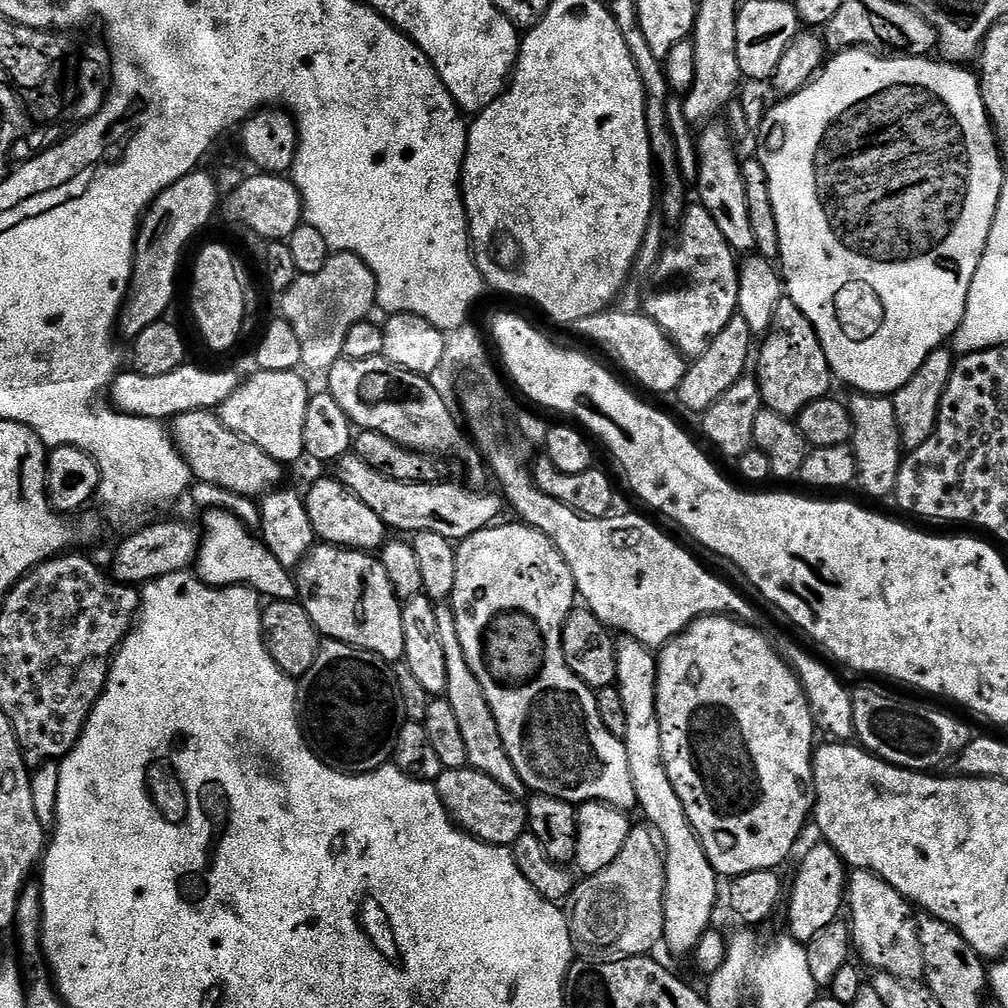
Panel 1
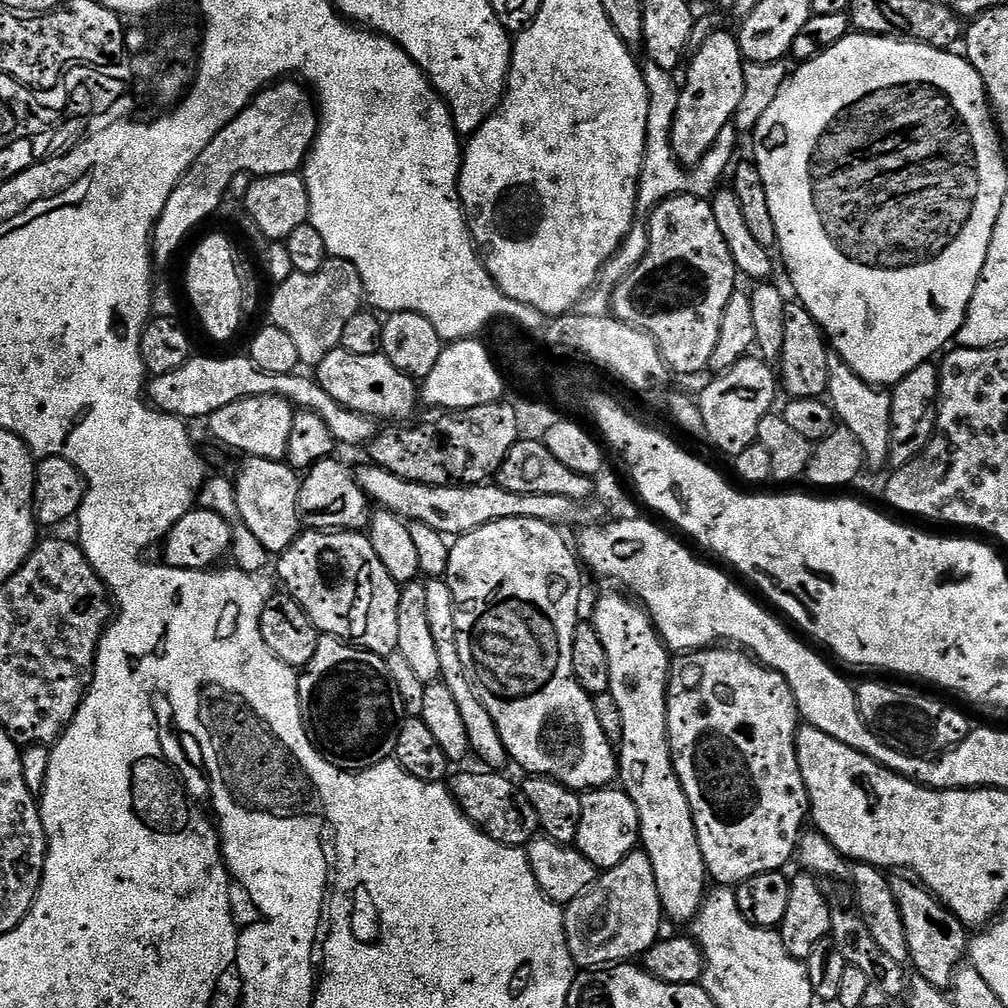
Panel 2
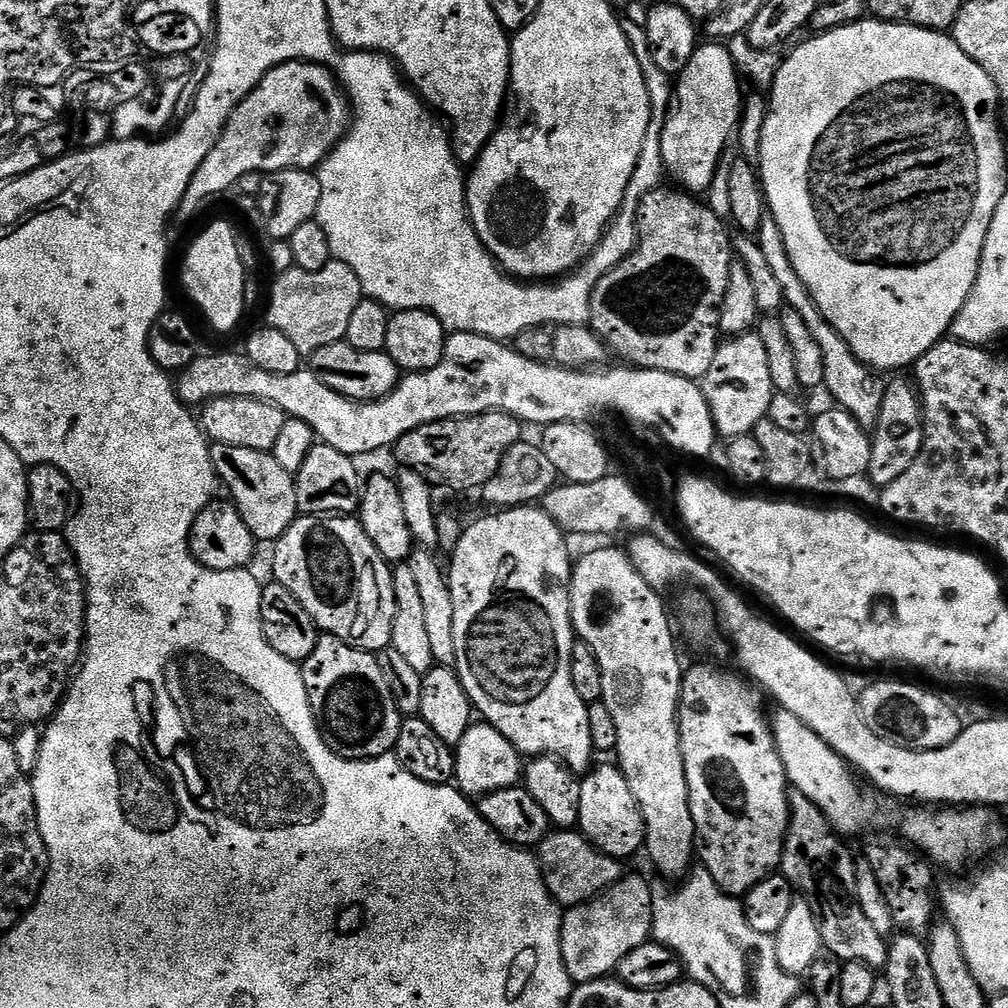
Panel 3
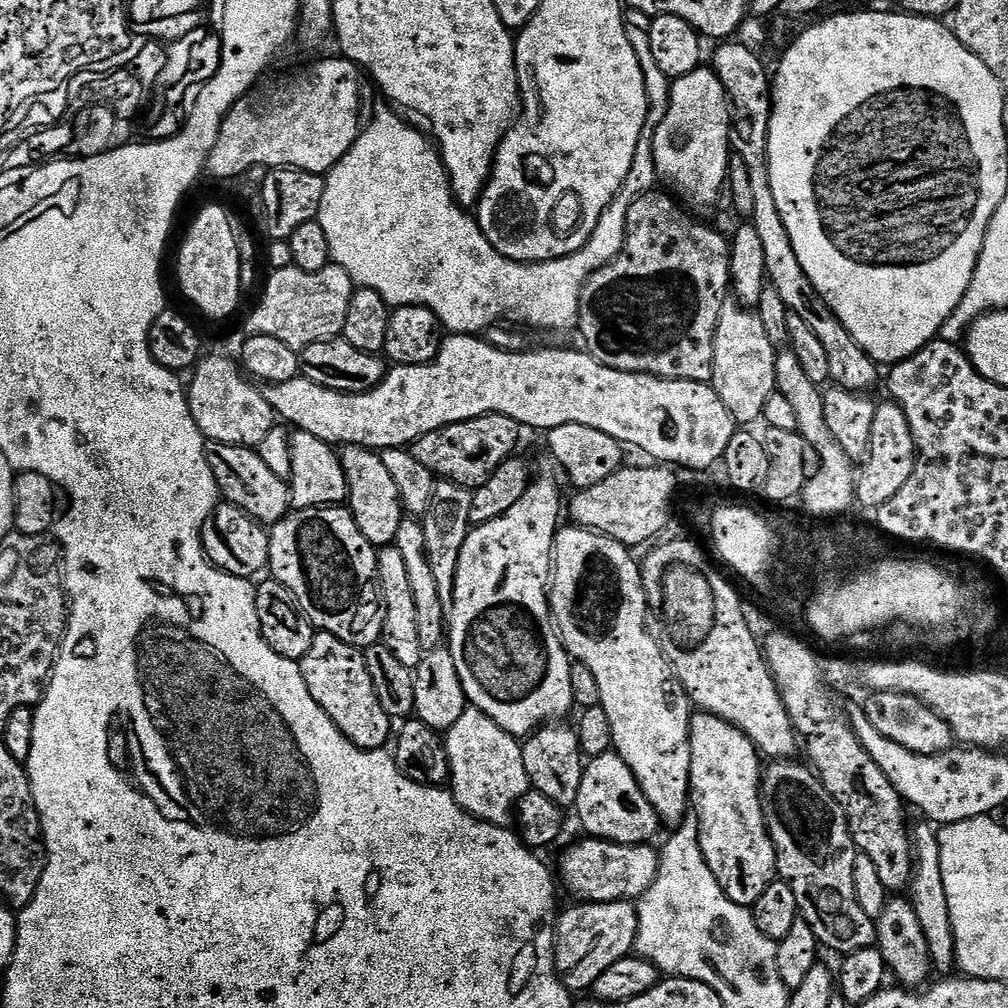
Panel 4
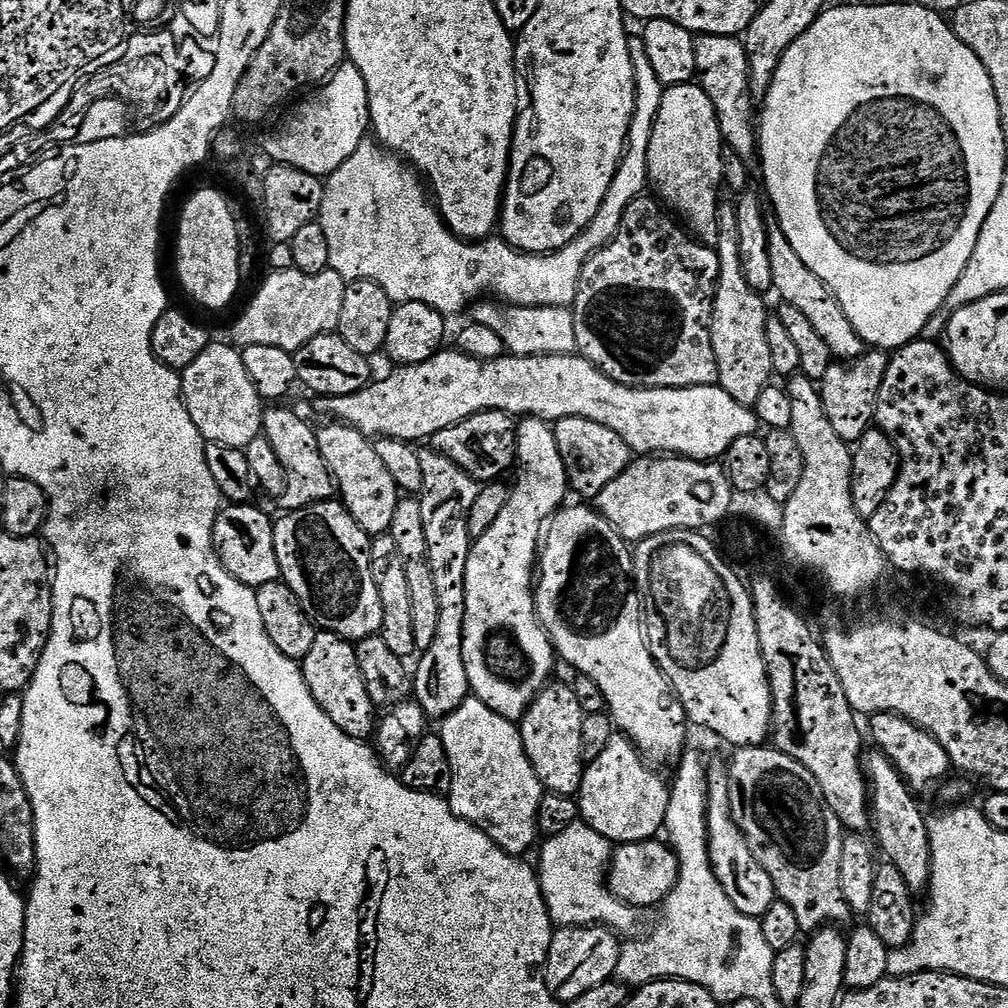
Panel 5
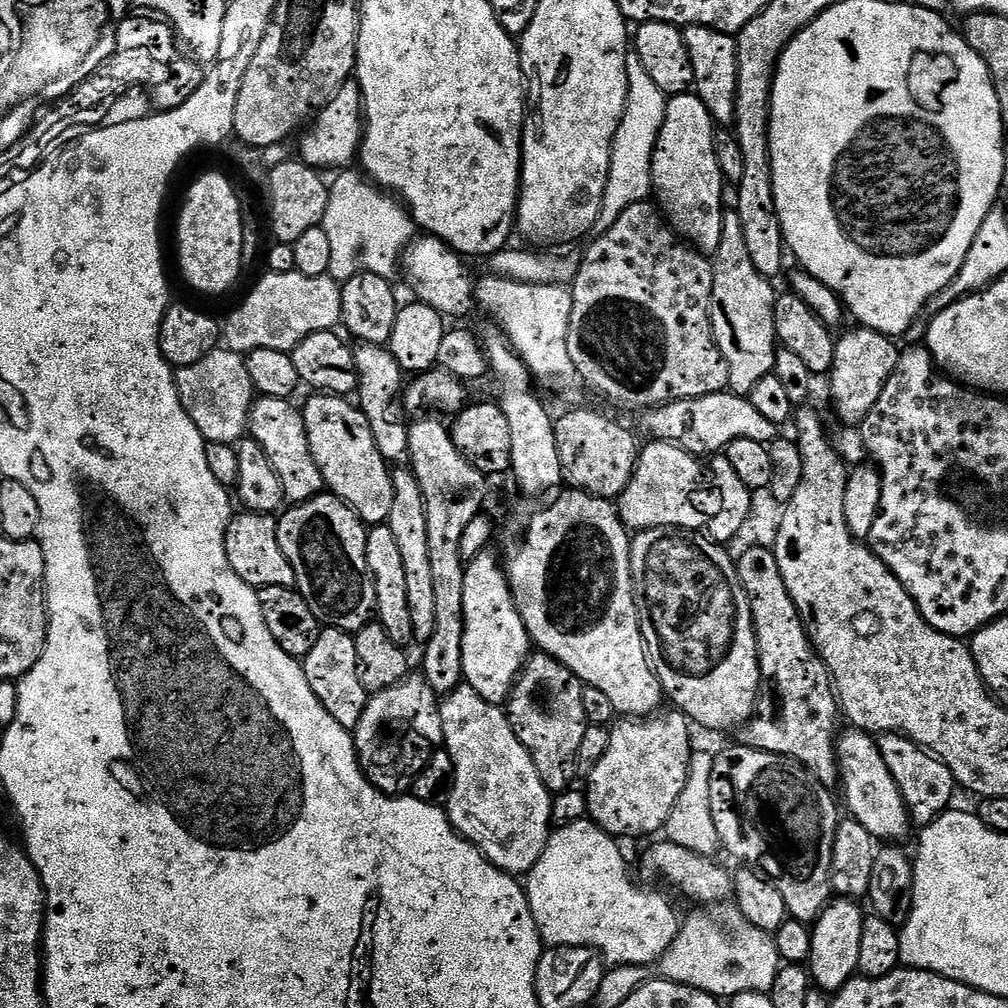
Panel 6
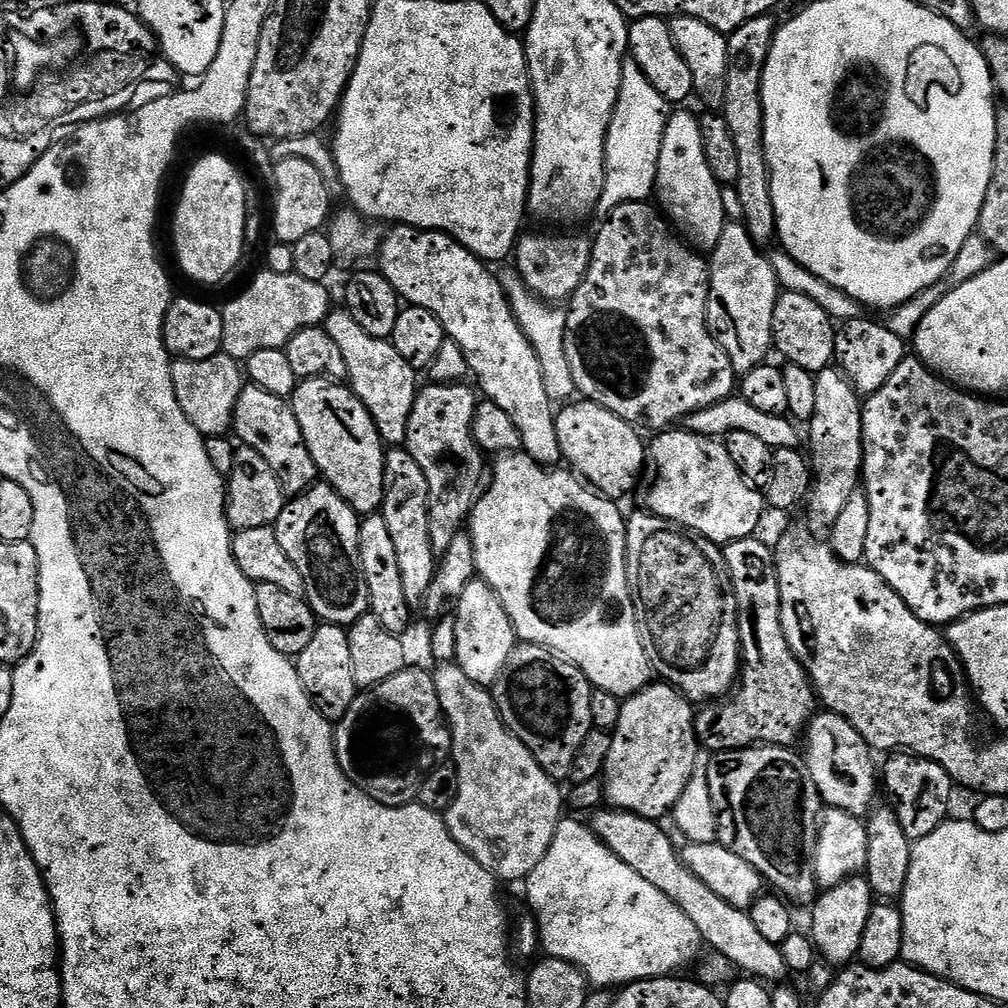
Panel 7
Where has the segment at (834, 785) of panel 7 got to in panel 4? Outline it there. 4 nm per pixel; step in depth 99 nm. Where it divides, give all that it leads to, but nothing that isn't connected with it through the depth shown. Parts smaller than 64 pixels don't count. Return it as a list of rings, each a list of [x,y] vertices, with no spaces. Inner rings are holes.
[[[920,822],[910,832],[914,859],[912,861],[912,881],[908,884],[906,895],[918,914],[922,934],[926,934],[926,946],[930,946],[932,967],[937,973],[948,974],[956,962],[956,943],[950,922],[950,902],[946,902],[946,882],[942,882],[942,850],[937,829],[931,823]]]

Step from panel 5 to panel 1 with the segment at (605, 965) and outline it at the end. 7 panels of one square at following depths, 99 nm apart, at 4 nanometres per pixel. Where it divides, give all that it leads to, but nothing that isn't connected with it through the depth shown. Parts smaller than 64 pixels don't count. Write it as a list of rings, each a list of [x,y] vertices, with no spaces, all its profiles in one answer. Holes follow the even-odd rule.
[[[633,827],[622,845],[622,850],[606,870],[598,874],[584,876],[577,883],[571,897],[570,923],[577,941],[580,940],[592,954],[607,954],[609,957],[647,956],[664,939],[664,887],[666,886],[667,866],[664,849],[657,833],[651,827]]]

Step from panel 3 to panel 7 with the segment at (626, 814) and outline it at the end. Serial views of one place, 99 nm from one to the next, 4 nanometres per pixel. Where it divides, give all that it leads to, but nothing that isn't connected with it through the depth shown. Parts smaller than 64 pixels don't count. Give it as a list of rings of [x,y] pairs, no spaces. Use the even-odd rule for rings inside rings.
[[[652,682],[641,692],[627,697],[622,703],[618,726],[612,732],[610,755],[602,773],[604,798],[611,807],[621,808],[630,814],[660,822],[676,807],[686,782],[694,774],[698,741],[696,738],[696,712],[693,701],[688,700],[667,682]]]

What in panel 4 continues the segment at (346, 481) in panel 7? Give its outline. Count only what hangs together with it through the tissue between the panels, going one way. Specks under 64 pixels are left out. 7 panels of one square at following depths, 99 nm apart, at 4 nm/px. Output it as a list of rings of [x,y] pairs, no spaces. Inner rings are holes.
[[[345,447],[339,453],[342,470],[348,479],[347,507],[358,522],[358,530],[377,549],[395,545],[398,526],[406,518],[403,504],[400,503],[398,486],[394,486],[394,478],[386,466],[382,466],[382,458],[370,448]]]

